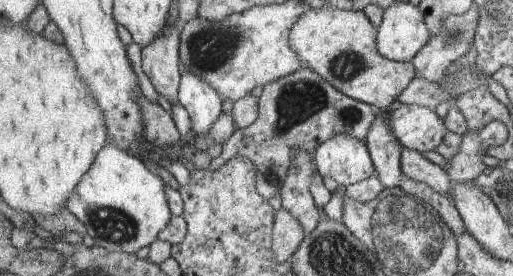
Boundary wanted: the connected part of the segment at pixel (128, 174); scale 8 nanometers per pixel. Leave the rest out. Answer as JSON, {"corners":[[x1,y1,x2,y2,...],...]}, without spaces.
{"corners":[[112,144,102,150,93,168,78,184,67,209,85,225,95,245,108,252,126,254,138,252,159,239,173,216,162,178,149,170,142,159]]}

